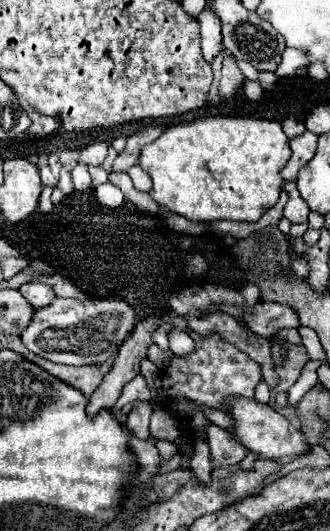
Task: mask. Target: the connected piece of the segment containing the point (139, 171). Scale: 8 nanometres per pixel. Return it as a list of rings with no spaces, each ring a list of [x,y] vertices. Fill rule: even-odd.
[[[135,164],[127,174],[131,176],[131,180],[133,180],[137,190],[141,190],[141,192],[149,192],[151,190],[151,178],[149,178],[147,172],[143,172],[143,168],[139,164]]]

